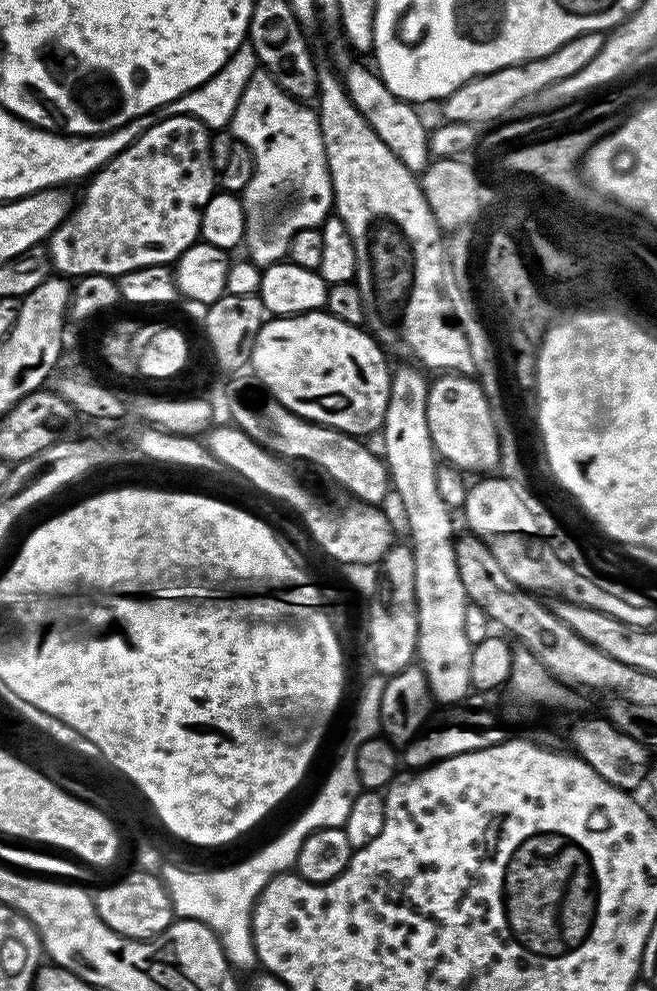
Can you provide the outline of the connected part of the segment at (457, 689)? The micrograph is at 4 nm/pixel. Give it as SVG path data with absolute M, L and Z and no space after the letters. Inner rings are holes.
M406 362L393 369L391 394L381 434L384 438L382 456L388 469L391 487L402 500L410 536L420 548L413 549L416 574L416 617L418 618L417 657L427 674L429 693L437 703L452 704L471 691L469 678L473 645L466 638L463 622L464 580L458 576L457 566L448 562L440 548L441 543L453 539L451 511L438 494L436 469L438 462L429 426L426 422L425 402L428 397L427 379L419 369Z

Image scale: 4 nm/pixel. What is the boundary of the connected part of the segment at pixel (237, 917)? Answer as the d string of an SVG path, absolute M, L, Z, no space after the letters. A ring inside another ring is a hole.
M262 850L262 854L253 851L245 858L241 864L236 864L233 868L216 868L207 870L202 876L197 876L191 870L175 866L168 868L162 872L164 887L168 889L170 898L172 899L172 911L177 917L185 920L201 920L207 928L212 929L216 933L216 937L220 940L220 946L224 949L224 954L228 958L228 963L233 969L257 967L256 945L252 940L252 923L250 917L252 909L256 907L260 894L269 881L275 879L279 874L289 871L286 866L278 866L278 864L270 864L266 858L268 850Z

